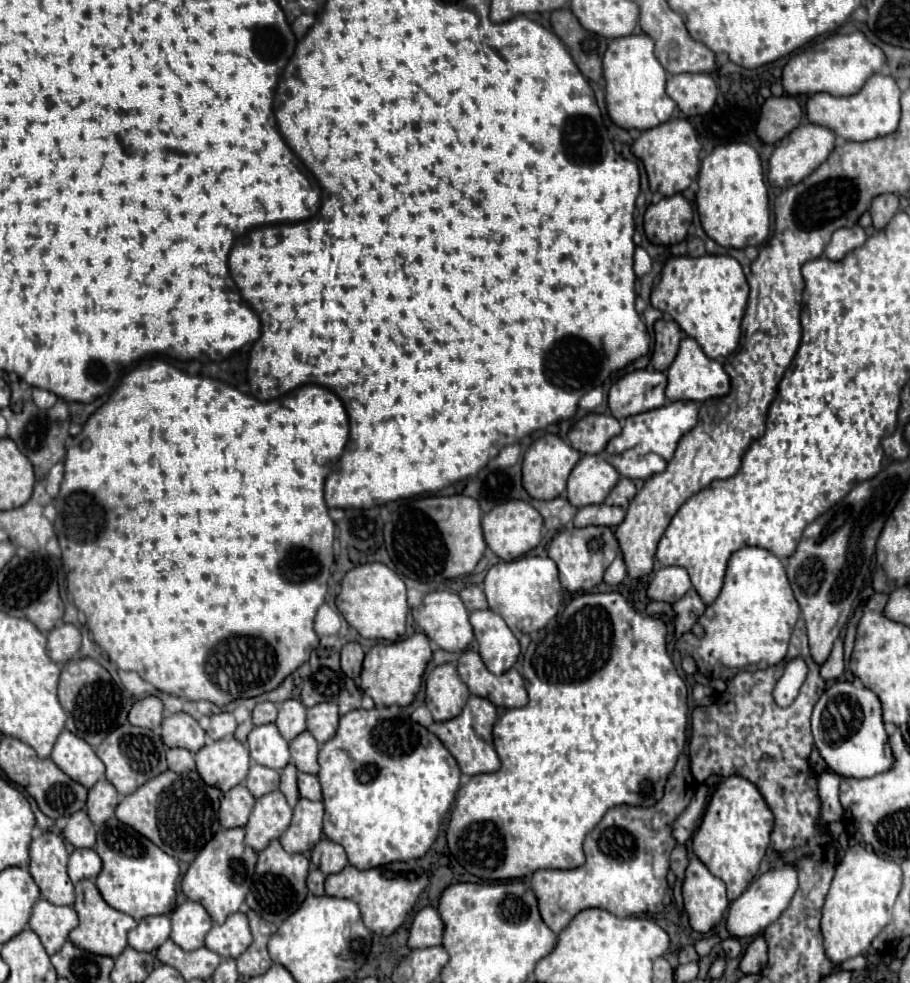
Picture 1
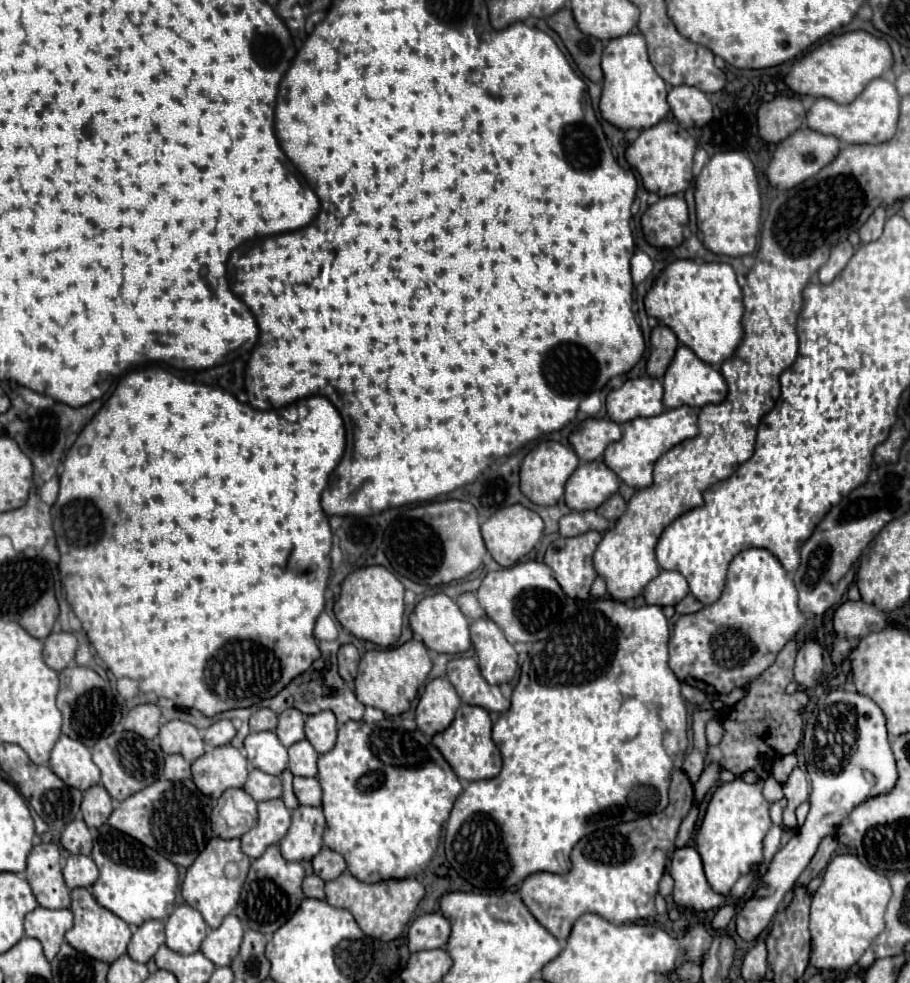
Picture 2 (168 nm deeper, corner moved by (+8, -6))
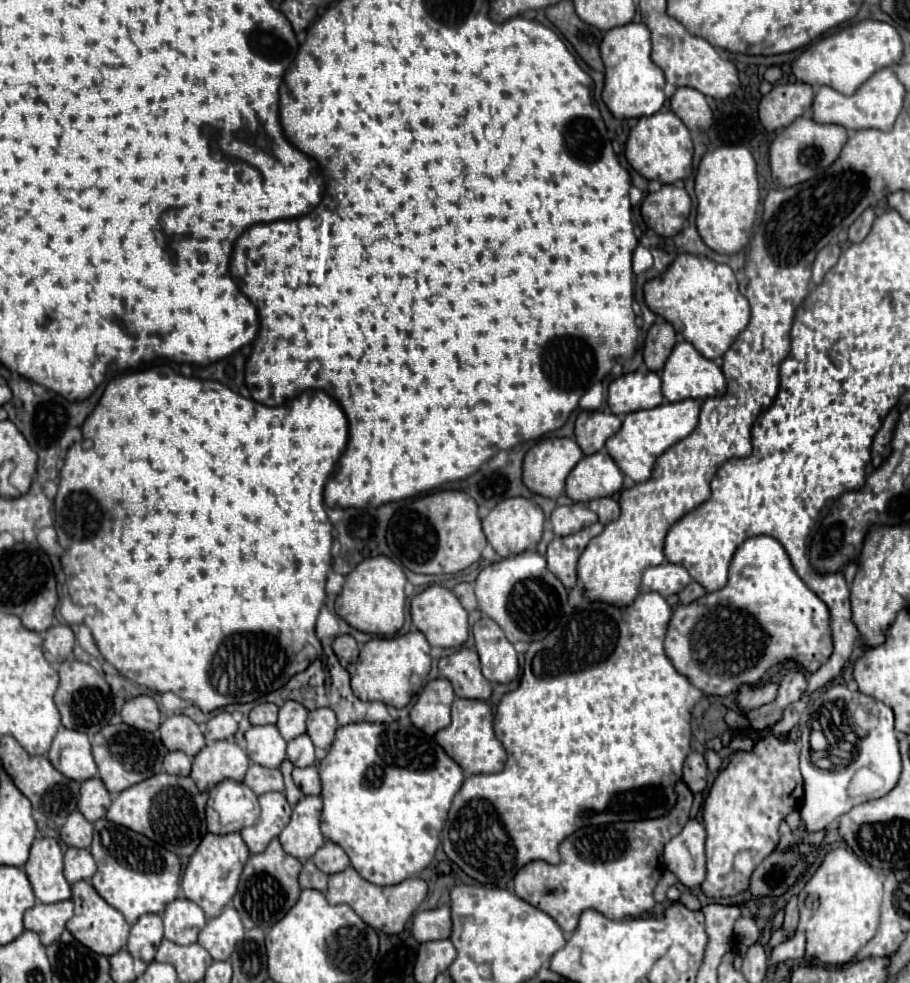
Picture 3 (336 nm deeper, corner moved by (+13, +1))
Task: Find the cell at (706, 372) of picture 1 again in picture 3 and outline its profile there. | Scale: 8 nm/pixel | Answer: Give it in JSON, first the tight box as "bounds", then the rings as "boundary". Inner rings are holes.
{"bounds":[661,342,727,402],"boundary":[[[679,342],[675,344],[663,372],[661,372],[661,380],[663,380],[663,396],[669,402],[679,402],[679,400],[687,400],[687,398],[707,398],[707,396],[723,396],[727,390],[727,382],[723,376],[723,370],[709,358],[701,356],[693,344],[689,342]]]}

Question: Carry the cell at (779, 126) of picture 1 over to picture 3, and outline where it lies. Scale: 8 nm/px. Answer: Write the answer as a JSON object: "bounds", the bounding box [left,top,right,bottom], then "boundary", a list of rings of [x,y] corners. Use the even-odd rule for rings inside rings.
{"bounds":[759,82,813,132],"boundary":[[[805,82],[775,84],[773,90],[759,102],[759,120],[769,132],[789,126],[795,118],[811,110],[813,96],[813,86]]]}

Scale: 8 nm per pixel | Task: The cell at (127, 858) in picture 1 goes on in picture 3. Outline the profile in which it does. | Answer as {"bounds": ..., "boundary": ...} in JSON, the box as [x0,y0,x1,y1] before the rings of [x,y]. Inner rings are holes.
{"bounds":[91,818,181,924],"boundary":[[[105,818],[97,820],[91,844],[91,854],[97,862],[97,874],[91,884],[111,906],[115,906],[129,924],[135,924],[143,914],[163,914],[165,906],[179,896],[181,860],[177,854],[155,844],[147,836]]]}

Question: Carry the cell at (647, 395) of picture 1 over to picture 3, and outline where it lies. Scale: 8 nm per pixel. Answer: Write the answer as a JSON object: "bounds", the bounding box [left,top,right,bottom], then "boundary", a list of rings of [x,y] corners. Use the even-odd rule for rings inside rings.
{"bounds":[607,372,661,416],"boundary":[[[631,372],[609,384],[607,404],[617,416],[655,408],[661,402],[661,378],[655,372]]]}

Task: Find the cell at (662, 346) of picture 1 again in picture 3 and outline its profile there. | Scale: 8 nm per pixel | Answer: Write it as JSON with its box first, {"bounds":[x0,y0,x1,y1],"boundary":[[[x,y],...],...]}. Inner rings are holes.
{"bounds":[643,322,677,372],"boundary":[[[655,322],[645,338],[645,348],[643,348],[643,358],[645,364],[651,372],[661,372],[663,364],[667,362],[673,346],[677,342],[677,334],[669,322]]]}

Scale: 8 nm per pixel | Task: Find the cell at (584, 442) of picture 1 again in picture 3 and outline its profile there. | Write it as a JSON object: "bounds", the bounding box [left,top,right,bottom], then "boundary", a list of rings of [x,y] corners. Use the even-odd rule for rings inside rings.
{"bounds":[575,412,621,454],"boundary":[[[581,412],[575,422],[575,438],[583,450],[583,454],[595,454],[603,450],[605,440],[611,438],[621,428],[621,418],[605,412]]]}

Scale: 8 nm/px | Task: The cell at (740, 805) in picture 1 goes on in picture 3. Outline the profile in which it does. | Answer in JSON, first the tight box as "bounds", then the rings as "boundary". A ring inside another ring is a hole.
{"bounds":[701,734,803,898],"boundary":[[[773,734],[761,736],[755,740],[753,750],[739,750],[731,756],[727,768],[715,778],[709,796],[703,804],[703,824],[707,828],[707,878],[701,884],[707,898],[731,898],[747,890],[747,878],[751,870],[775,850],[779,844],[779,824],[785,820],[785,814],[799,810],[803,800],[803,778],[799,772],[799,748],[793,740],[777,738]]]}

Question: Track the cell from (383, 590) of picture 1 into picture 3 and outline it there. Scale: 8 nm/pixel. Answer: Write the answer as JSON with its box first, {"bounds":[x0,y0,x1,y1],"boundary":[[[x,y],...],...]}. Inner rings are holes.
{"bounds":[335,556,407,636],"boundary":[[[373,556],[357,564],[357,568],[345,576],[343,592],[335,600],[337,614],[353,628],[379,636],[393,636],[405,622],[405,584],[407,576],[399,564],[387,556]]]}

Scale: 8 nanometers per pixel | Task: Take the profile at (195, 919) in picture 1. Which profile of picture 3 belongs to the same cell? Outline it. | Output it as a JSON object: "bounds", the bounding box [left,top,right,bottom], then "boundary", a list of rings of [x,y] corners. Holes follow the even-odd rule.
{"bounds":[163,898,205,944],"boundary":[[[179,898],[167,904],[163,912],[163,924],[165,924],[165,938],[175,944],[193,944],[197,942],[199,930],[205,926],[205,914],[203,910],[187,900]]]}

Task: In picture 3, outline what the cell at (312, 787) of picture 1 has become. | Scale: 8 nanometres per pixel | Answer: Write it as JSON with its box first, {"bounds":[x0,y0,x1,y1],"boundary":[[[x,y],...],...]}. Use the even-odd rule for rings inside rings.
{"bounds":[293,766,321,796],"boundary":[[[307,766],[307,768],[295,768],[293,770],[293,780],[301,788],[305,796],[321,794],[321,780],[319,780],[319,770],[317,766]]]}

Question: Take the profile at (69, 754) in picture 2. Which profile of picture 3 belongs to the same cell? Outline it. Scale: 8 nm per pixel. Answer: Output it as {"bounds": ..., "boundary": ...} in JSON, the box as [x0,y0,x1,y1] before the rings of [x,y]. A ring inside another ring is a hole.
{"bounds":[47,728,97,782],"boundary":[[[61,728],[51,744],[47,758],[61,774],[67,774],[67,778],[75,778],[77,782],[85,782],[97,776],[91,744],[83,732]]]}

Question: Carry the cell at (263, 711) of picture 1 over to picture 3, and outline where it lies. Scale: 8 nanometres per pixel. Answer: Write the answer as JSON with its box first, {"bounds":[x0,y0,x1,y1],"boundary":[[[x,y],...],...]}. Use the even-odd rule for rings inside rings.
{"bounds":[249,704,279,724],"boundary":[[[259,704],[251,710],[249,722],[251,724],[275,724],[279,708],[275,704]]]}

